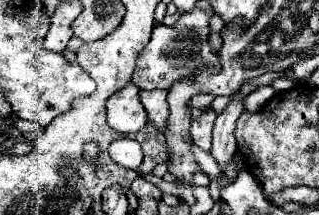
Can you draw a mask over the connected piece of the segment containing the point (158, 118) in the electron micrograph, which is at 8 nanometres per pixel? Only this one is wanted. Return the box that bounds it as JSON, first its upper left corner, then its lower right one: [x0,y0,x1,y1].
[141,89,169,129]

